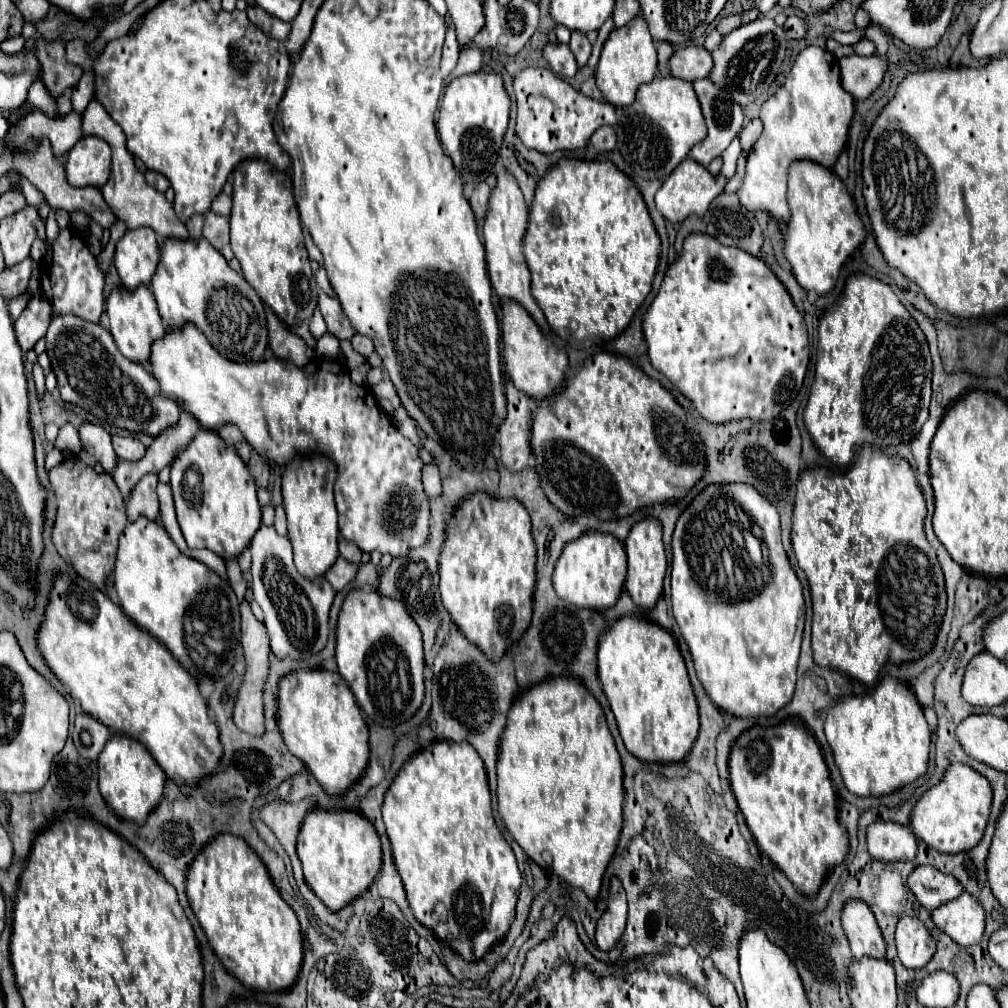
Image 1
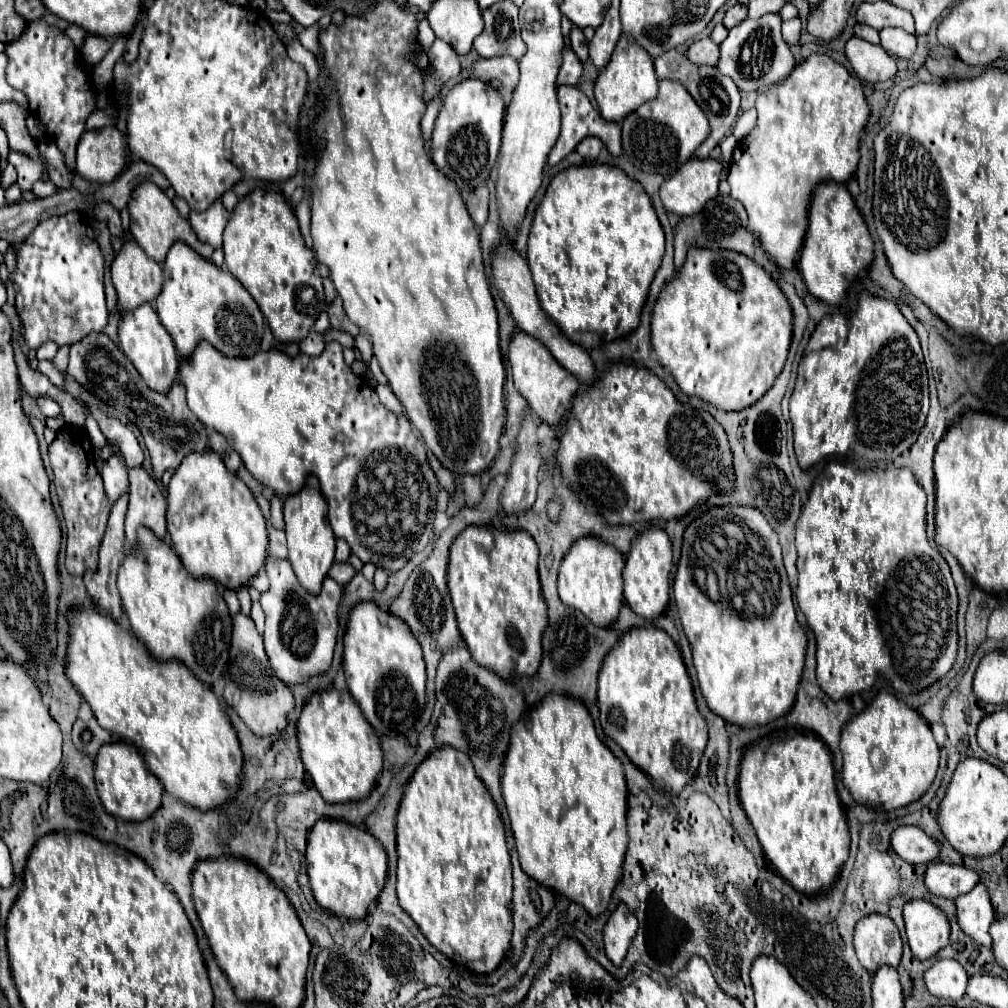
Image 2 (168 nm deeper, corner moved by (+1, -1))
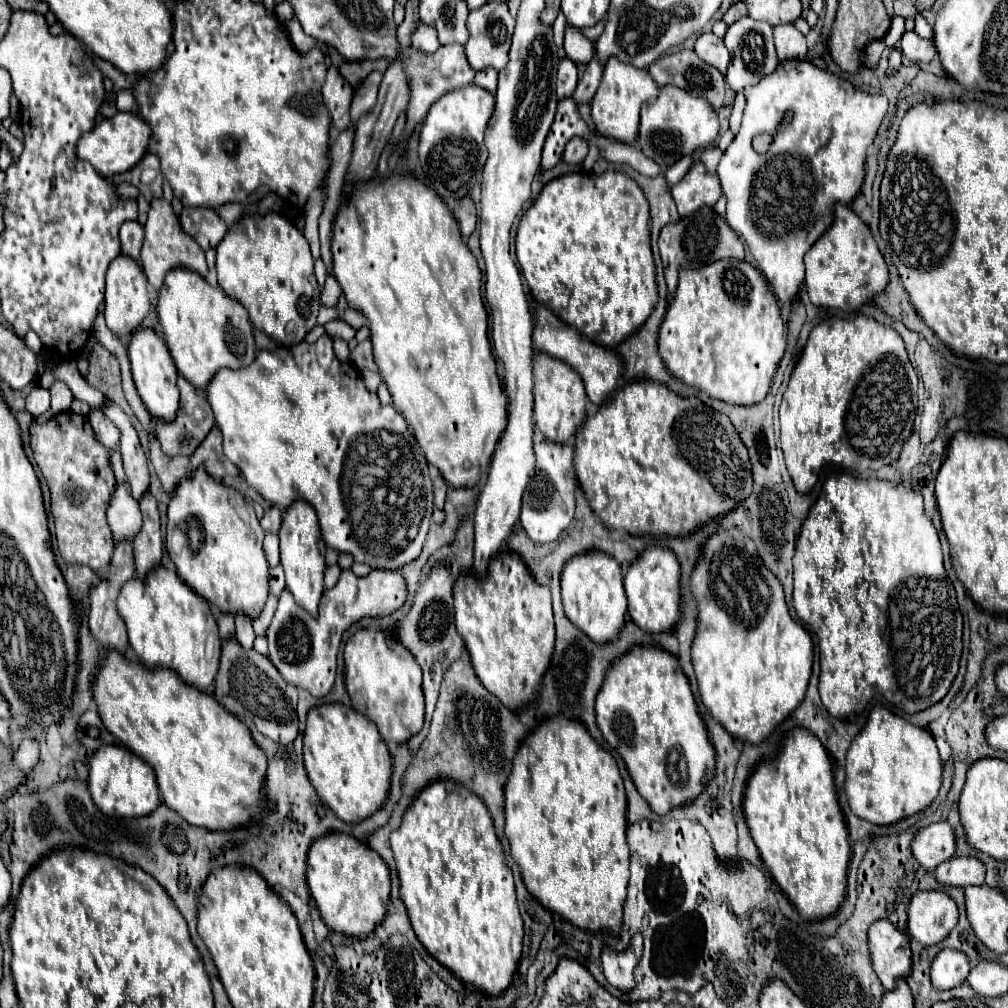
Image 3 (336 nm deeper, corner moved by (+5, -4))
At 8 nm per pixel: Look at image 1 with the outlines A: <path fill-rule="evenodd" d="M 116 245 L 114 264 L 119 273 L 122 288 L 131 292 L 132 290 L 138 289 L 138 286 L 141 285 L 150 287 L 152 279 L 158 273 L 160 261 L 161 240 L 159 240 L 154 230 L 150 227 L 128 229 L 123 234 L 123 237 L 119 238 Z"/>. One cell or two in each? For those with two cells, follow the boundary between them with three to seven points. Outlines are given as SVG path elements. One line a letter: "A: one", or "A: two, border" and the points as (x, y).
A: one

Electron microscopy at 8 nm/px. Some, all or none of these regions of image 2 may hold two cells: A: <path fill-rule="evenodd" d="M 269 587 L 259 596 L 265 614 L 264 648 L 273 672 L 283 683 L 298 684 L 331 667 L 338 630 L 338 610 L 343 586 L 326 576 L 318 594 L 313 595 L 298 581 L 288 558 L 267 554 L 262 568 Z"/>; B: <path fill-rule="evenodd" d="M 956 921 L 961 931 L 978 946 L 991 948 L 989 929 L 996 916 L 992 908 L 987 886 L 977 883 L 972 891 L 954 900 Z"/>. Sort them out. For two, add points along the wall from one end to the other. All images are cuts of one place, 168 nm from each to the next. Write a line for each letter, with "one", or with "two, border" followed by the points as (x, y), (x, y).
A: one
B: one

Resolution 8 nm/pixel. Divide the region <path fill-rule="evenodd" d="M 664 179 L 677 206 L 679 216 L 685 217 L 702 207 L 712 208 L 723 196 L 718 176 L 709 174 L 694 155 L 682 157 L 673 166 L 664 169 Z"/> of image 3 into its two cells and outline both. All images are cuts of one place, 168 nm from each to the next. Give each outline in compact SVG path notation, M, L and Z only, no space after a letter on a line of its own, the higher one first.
M694 155L682 157L678 159L678 162L674 162L673 166L664 169L663 176L669 187L676 185L680 180L682 180L690 166L692 166L694 160Z
M695 159L682 180L671 186L671 194L679 216L685 217L702 207L712 208L723 196L723 190L718 176L709 174L702 162Z

